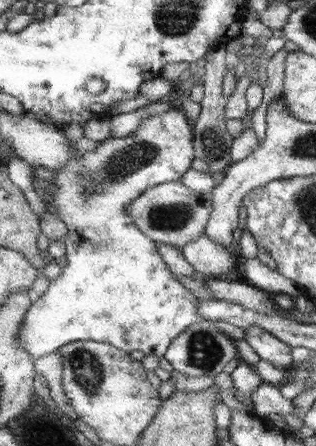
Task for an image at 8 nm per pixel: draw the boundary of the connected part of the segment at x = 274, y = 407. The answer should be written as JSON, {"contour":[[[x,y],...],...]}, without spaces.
{"contour":[[[262,382],[252,393],[253,412],[263,418],[271,418],[274,413],[278,415],[293,414],[294,403],[282,395],[279,386]]]}

